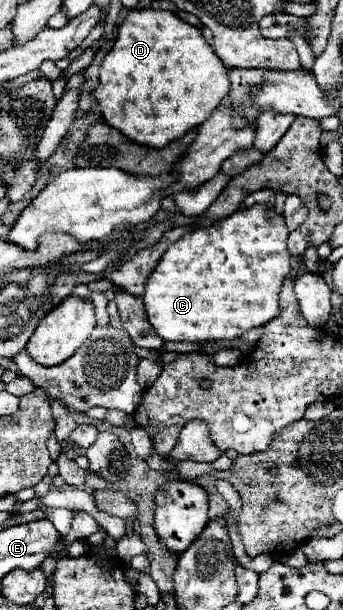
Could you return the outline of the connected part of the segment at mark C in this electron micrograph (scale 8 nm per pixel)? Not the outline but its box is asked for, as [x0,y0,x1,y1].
[143,203,291,341]

